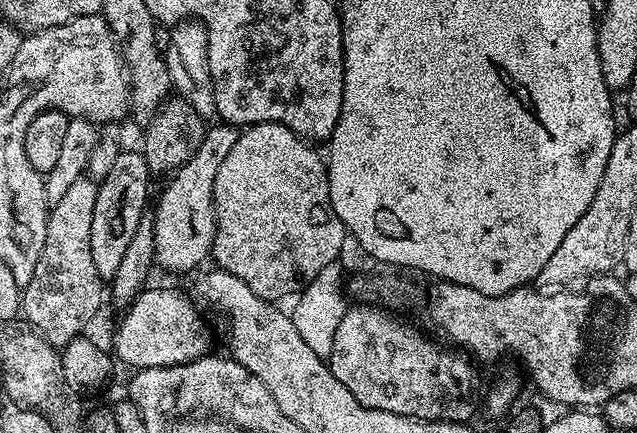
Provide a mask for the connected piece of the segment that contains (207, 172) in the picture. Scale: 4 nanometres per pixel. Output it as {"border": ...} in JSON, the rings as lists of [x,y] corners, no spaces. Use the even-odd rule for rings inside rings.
{"border":[[[217,122],[214,128],[213,125],[206,127],[199,150],[195,150],[192,158],[168,177],[169,185],[162,190],[157,209],[151,212],[155,238],[153,258],[158,269],[189,272],[192,268],[200,269],[200,264],[210,259],[214,230],[217,229],[217,219],[213,213],[215,174],[219,174],[219,166],[223,158],[227,158],[227,150],[235,146],[238,135],[238,129],[232,124]]]}

